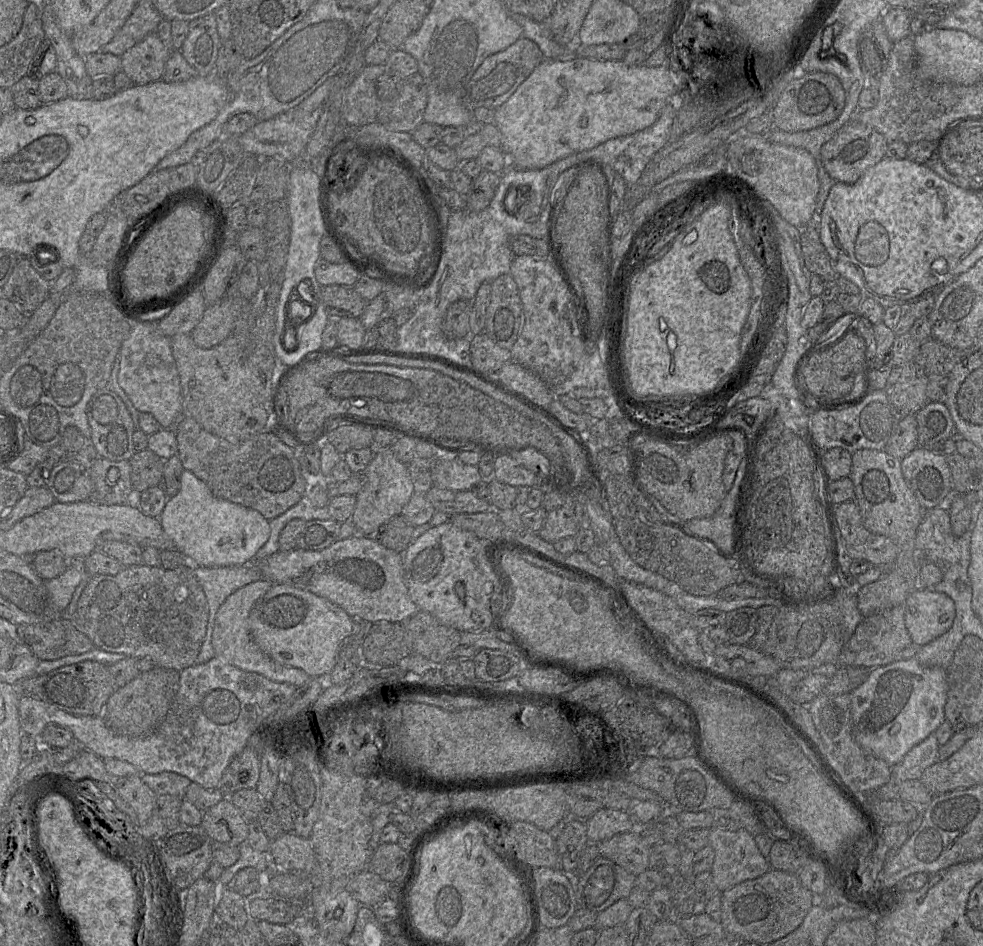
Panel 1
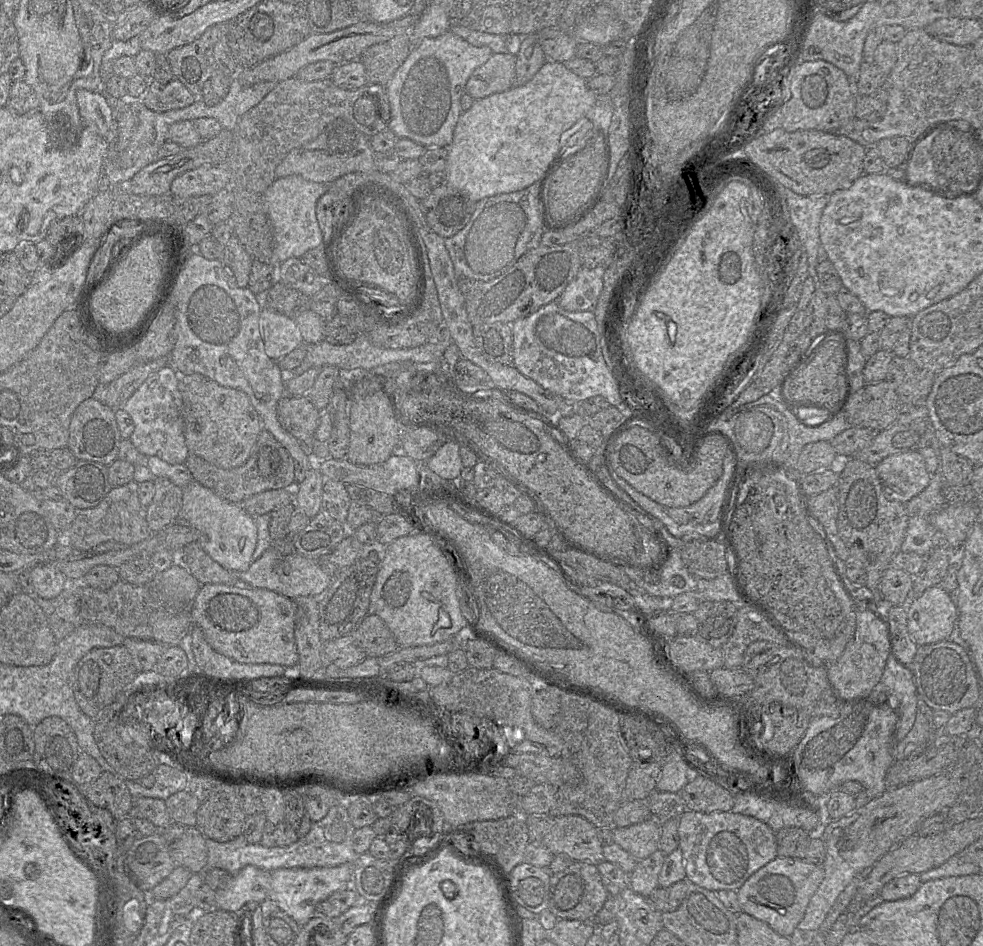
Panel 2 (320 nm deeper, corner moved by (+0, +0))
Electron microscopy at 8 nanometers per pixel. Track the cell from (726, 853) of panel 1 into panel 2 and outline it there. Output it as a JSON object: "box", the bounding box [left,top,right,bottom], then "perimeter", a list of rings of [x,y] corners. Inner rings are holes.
{"box":[678,810,777,892],"perimeter":[[[686,810],[678,818],[678,834],[686,878],[693,884],[714,892],[737,891],[753,873],[777,856],[775,832],[766,823],[731,811],[701,813]]]}

